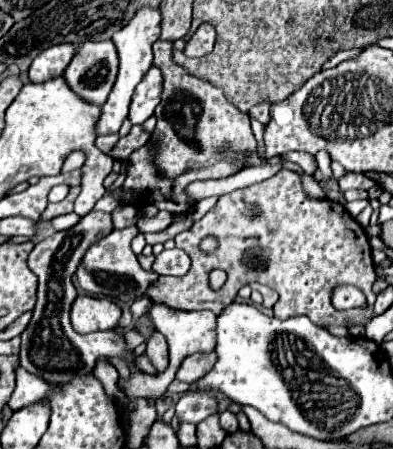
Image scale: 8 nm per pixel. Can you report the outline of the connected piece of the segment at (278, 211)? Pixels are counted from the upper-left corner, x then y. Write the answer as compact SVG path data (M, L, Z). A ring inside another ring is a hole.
M281 169L267 181L221 195L217 205L203 219L195 221L191 229L175 237L175 243L191 257L191 269L185 277L159 277L149 285L147 295L153 303L169 305L177 311L209 309L219 315L235 301L241 287L257 281L279 293L279 319L307 315L321 327L345 327L347 323L365 325L373 317L373 303L377 297L371 289L375 281L375 265L363 227L341 203L309 197L295 171ZM207 235L219 239L219 247L211 253L199 249L201 239ZM211 269L223 269L227 273L227 283L221 291L209 289ZM337 285L355 285L363 289L367 307L335 309L331 305L331 293Z

